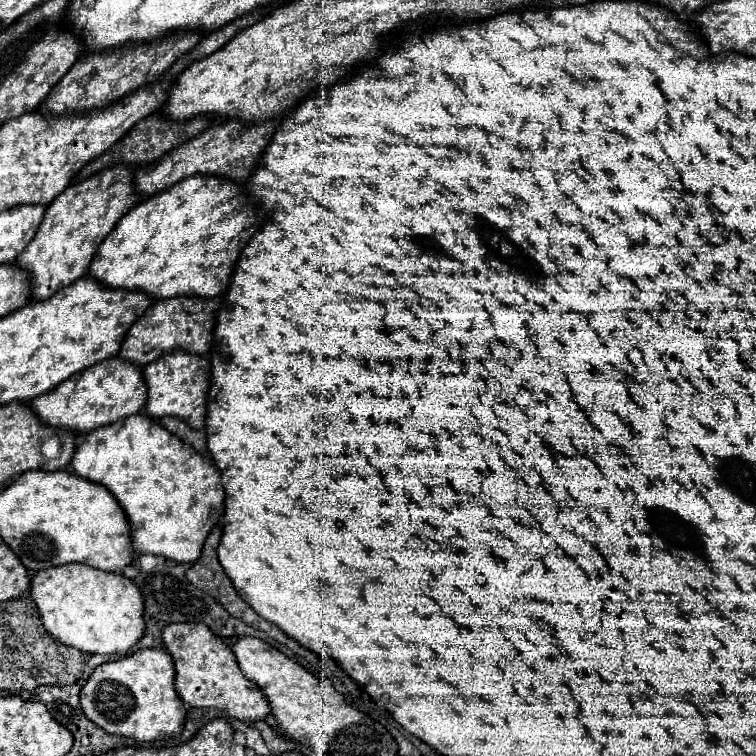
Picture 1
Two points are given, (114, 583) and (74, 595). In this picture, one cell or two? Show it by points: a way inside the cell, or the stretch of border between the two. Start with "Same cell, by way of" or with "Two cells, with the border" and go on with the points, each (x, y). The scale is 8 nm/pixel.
Same cell, by way of (94, 584)

